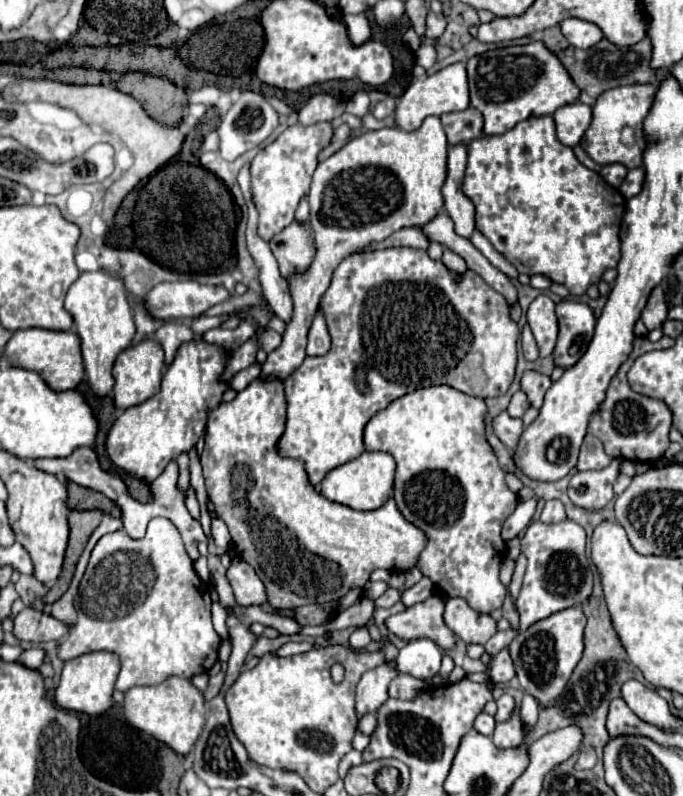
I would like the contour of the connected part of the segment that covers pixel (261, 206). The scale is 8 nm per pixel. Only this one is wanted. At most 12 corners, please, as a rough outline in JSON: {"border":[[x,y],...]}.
{"border":[[333,124],[289,126],[251,162],[259,236],[309,192]]}

